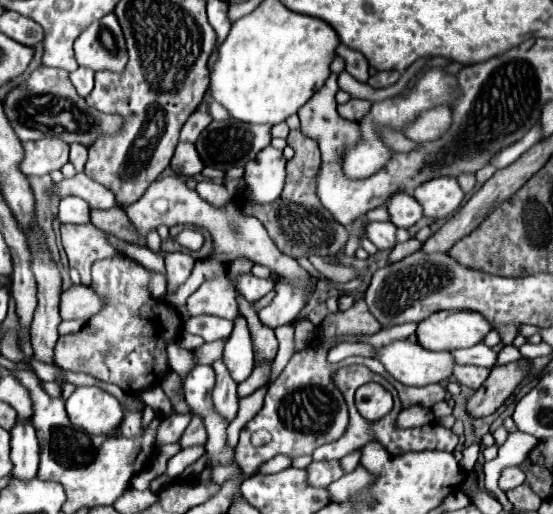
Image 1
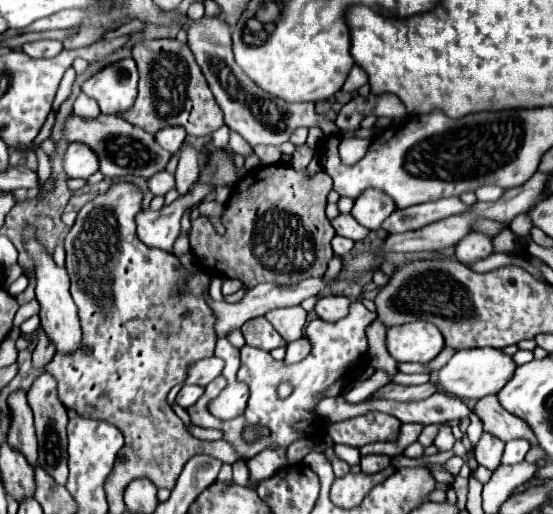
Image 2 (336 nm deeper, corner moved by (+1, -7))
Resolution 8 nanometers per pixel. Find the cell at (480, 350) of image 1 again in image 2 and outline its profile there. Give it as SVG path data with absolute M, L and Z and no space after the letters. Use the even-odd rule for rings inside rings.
M515 439L515 441L509 441L505 443L505 451L503 451L503 457L501 457L501 463L503 465L515 465L515 463L521 463L529 451L529 443L525 439Z

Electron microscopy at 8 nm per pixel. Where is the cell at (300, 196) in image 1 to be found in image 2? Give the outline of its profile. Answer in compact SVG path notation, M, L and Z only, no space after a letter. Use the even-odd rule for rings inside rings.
M285 163L257 167L245 173L233 189L233 197L223 213L223 225L227 233L223 237L217 237L209 219L199 217L193 221L189 233L191 251L195 253L199 263L205 265L205 269L225 275L229 279L239 279L245 289L251 289L257 283L265 283L265 281L279 283L279 285L295 285L309 277L321 277L327 269L329 259L333 257L331 239L335 237L335 229L331 227L325 215L327 195L331 189L333 189L333 181L325 171L307 179L305 171L295 171L291 165Z

